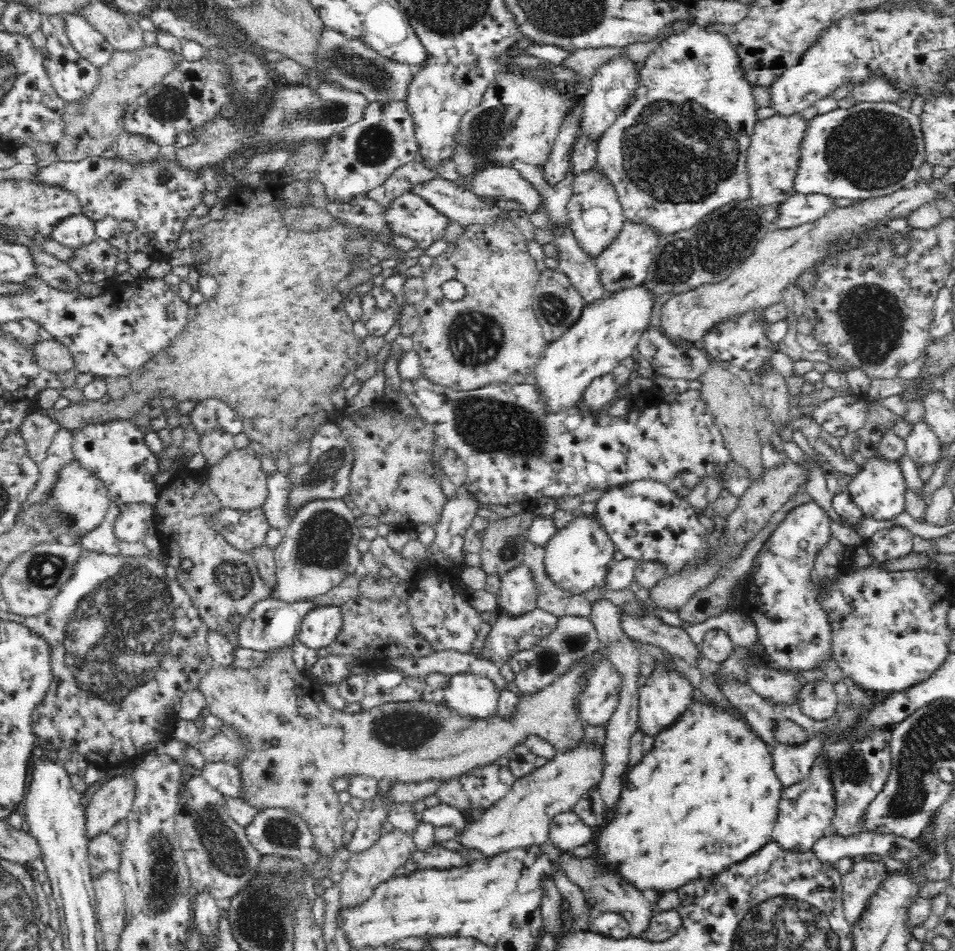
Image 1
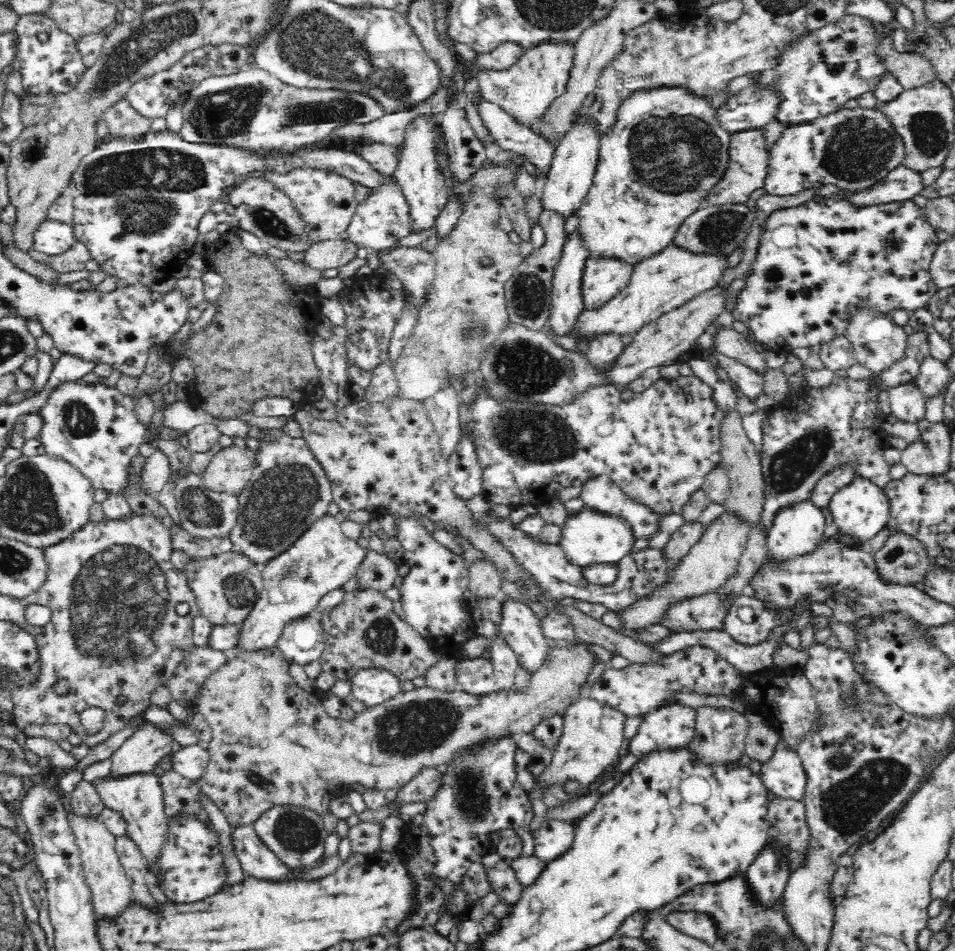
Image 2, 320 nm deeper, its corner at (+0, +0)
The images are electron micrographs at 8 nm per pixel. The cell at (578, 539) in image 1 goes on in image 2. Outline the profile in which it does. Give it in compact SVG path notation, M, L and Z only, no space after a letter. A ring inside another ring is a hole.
M587 508L571 514L561 526L558 545L563 550L563 557L574 566L586 569L592 565L617 563L632 552L635 539L629 532L625 521L608 514L592 511Z

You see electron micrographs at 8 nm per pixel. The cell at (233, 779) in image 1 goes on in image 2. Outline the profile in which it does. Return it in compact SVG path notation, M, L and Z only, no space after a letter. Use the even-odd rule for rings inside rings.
M199 742L194 746L183 746L178 752L172 753L170 760L172 770L190 780L198 781L208 768L210 753L206 745Z

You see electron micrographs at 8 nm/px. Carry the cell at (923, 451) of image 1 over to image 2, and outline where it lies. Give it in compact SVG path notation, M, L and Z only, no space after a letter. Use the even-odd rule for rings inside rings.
M914 382L889 390L892 415L900 422L916 423L926 419L926 401Z

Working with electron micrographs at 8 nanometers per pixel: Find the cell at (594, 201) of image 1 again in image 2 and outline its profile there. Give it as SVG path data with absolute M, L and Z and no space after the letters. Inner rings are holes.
M576 229L565 236L561 257L555 266L555 274L552 280L550 320L552 331L558 336L570 334L578 315L585 309L584 295L582 294L582 280L585 277L586 260L590 258L590 249L586 247L586 241L581 231Z

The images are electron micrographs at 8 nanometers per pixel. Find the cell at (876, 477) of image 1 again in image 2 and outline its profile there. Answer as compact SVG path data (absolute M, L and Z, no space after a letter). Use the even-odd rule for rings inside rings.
M857 477L849 486L840 489L828 504L834 525L838 531L850 533L863 540L871 540L888 525L890 520L890 497L885 489L872 482L870 478Z

